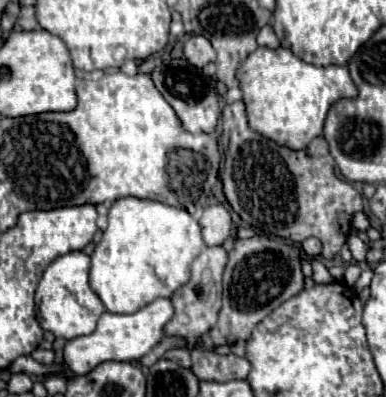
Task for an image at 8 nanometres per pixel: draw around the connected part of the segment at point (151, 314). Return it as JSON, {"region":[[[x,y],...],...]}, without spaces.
{"region":[[[157,298],[155,302],[147,304],[145,308],[141,308],[135,314],[103,312],[93,334],[73,338],[65,344],[65,348],[63,348],[65,364],[77,376],[83,376],[83,374],[91,372],[95,366],[109,362],[109,360],[125,360],[125,362],[137,360],[141,356],[145,356],[157,342],[161,342],[163,326],[171,316],[173,316],[173,306],[167,298]]]}

